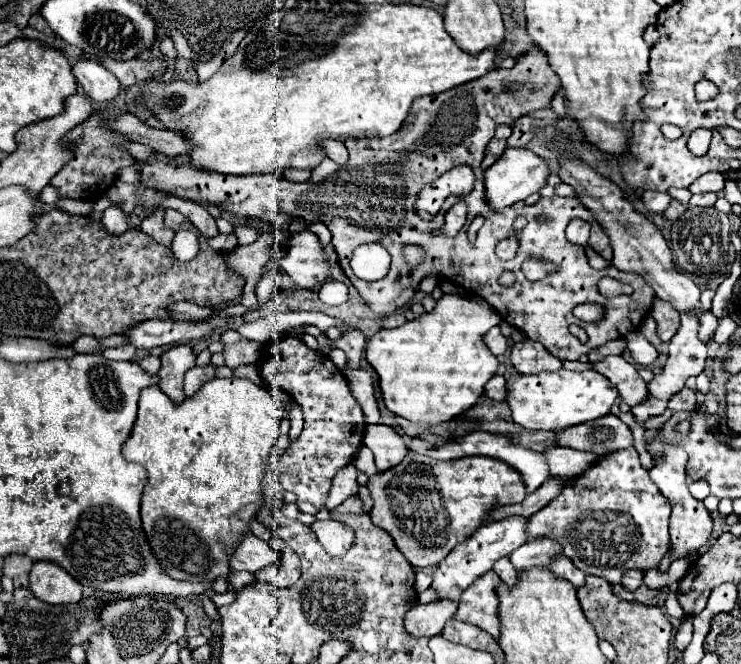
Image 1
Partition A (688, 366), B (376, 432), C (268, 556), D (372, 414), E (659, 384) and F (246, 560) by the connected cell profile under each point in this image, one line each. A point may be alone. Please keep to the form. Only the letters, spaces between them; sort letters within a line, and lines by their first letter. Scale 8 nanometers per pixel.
A E
B
C F
D

